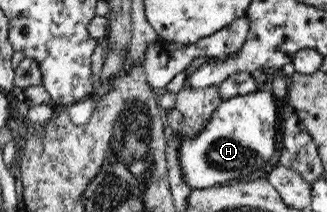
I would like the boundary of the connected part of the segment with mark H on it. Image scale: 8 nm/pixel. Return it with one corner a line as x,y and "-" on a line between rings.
257,91
222,100
200,132
196,132
194,136
180,138
180,145
177,148
178,159
183,180
189,188
221,187
264,168
277,148
274,144
279,136
277,122
280,107
283,107
283,103
275,100
270,92

